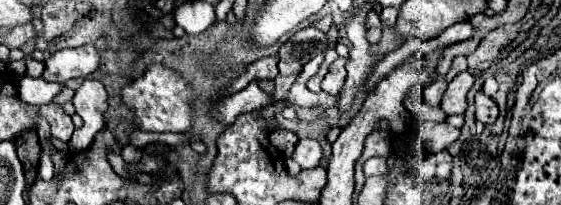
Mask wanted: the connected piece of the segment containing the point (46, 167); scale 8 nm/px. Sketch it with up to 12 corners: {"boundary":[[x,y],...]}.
{"boundary":[[47,152],[39,158],[39,176],[51,180],[55,174],[53,160]]}

